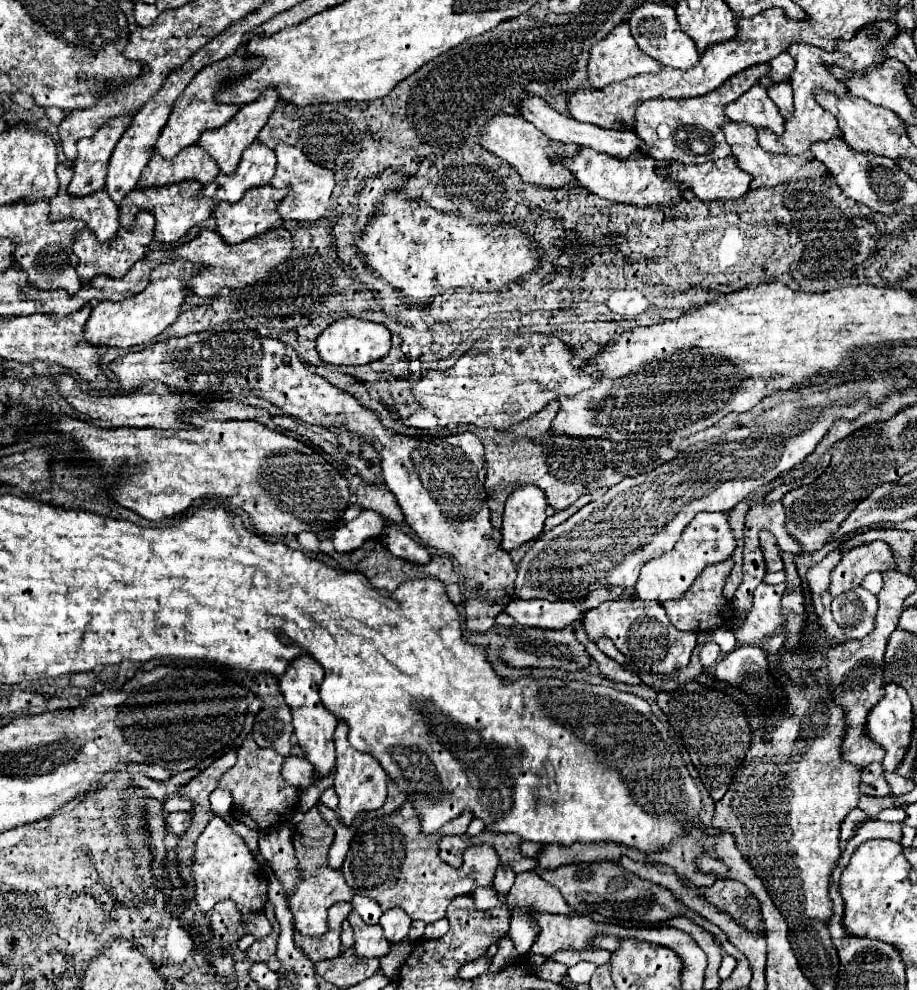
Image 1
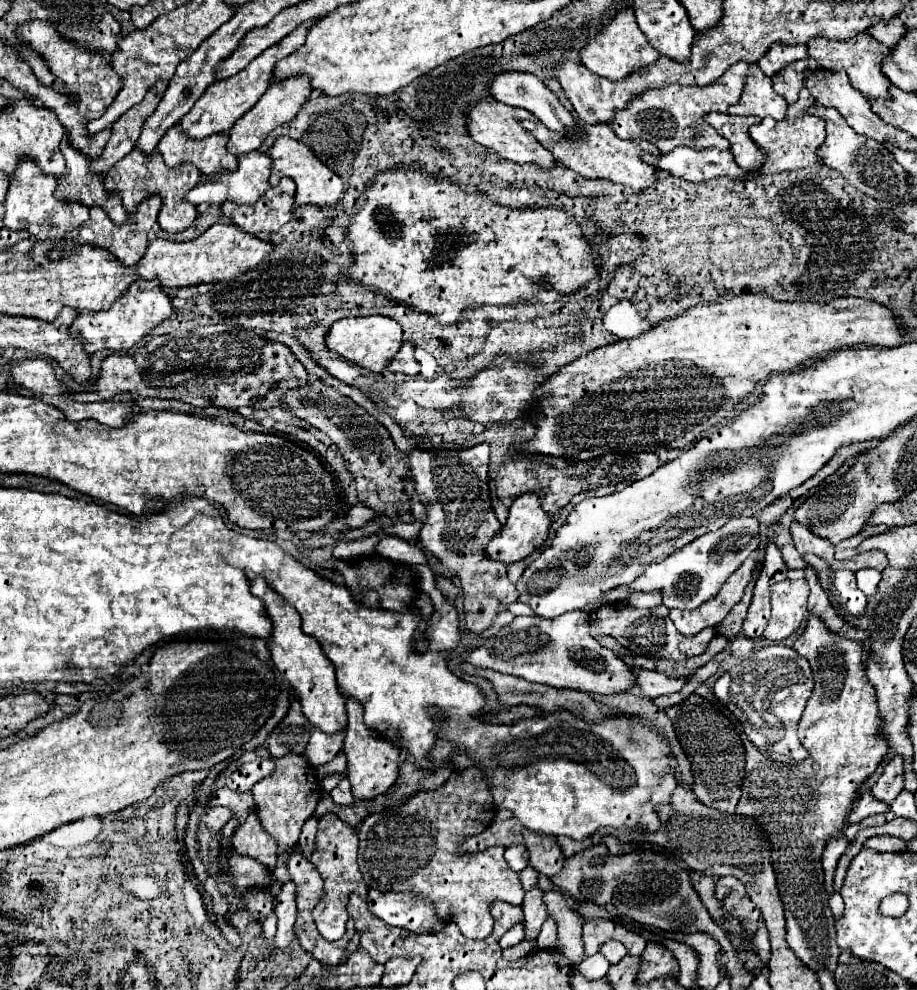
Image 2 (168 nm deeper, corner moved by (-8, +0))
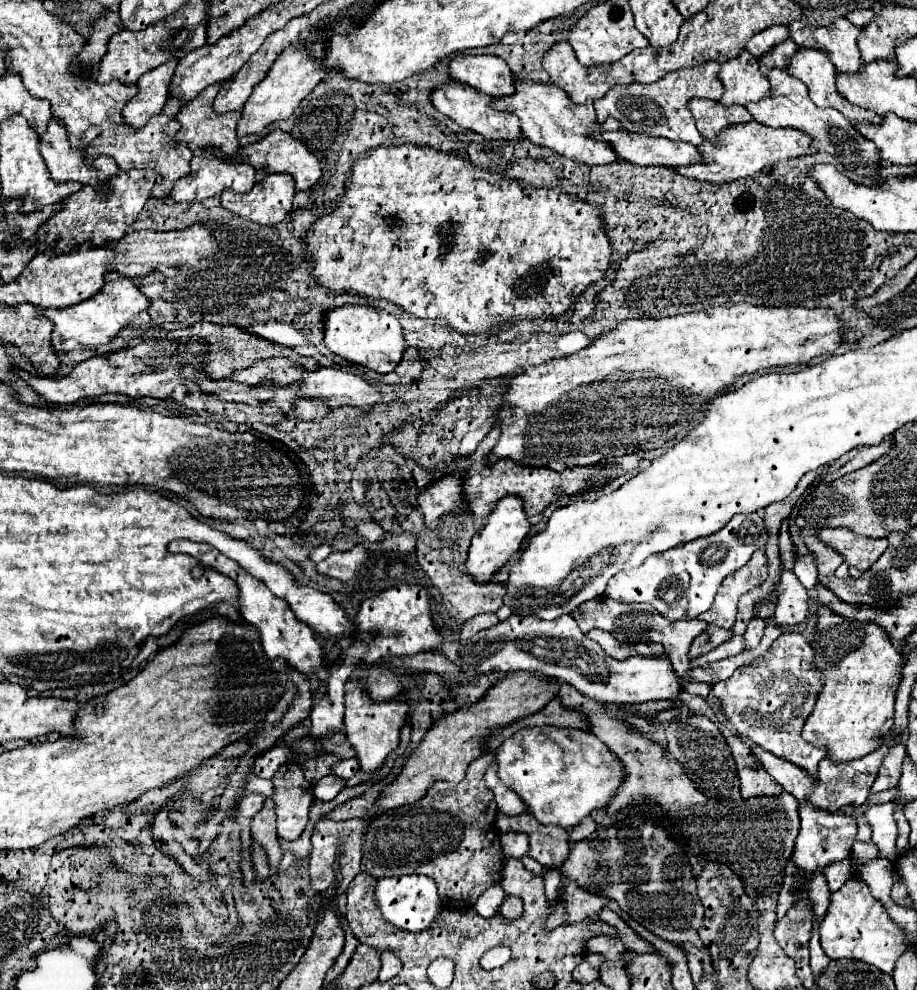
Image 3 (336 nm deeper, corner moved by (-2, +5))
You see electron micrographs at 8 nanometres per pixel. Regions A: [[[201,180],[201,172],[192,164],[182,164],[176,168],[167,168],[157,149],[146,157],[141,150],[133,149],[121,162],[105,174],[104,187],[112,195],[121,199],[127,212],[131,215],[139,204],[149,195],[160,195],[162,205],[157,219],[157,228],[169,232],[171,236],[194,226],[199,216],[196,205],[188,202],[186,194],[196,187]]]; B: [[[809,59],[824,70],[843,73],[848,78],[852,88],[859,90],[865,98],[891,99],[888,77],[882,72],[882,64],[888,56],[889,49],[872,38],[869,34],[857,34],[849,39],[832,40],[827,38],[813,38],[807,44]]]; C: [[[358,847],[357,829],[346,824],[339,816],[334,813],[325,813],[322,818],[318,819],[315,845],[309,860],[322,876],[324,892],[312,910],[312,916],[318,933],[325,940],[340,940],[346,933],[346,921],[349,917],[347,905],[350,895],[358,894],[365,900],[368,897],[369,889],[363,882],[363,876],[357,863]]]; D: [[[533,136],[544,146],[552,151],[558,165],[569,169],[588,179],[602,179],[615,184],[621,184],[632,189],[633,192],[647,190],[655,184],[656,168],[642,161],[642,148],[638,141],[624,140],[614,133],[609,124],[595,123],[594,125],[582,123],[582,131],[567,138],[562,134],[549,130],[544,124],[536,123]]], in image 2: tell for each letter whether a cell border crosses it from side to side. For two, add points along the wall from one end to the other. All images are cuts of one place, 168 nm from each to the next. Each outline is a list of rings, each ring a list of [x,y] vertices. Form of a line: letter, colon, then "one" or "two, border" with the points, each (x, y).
A: one
B: one
C: one
D: one

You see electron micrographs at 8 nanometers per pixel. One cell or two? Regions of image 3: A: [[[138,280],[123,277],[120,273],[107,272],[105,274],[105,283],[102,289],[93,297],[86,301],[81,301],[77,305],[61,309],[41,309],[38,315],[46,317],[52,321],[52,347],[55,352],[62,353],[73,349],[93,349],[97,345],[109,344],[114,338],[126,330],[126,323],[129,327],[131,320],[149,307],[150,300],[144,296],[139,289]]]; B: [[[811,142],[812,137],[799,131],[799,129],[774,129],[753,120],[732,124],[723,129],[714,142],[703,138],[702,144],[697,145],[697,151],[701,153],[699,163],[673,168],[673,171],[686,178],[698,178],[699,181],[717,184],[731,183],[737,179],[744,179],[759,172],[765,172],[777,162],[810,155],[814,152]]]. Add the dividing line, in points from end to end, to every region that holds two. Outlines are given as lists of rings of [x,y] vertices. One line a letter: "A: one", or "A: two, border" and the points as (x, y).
A: one
B: one

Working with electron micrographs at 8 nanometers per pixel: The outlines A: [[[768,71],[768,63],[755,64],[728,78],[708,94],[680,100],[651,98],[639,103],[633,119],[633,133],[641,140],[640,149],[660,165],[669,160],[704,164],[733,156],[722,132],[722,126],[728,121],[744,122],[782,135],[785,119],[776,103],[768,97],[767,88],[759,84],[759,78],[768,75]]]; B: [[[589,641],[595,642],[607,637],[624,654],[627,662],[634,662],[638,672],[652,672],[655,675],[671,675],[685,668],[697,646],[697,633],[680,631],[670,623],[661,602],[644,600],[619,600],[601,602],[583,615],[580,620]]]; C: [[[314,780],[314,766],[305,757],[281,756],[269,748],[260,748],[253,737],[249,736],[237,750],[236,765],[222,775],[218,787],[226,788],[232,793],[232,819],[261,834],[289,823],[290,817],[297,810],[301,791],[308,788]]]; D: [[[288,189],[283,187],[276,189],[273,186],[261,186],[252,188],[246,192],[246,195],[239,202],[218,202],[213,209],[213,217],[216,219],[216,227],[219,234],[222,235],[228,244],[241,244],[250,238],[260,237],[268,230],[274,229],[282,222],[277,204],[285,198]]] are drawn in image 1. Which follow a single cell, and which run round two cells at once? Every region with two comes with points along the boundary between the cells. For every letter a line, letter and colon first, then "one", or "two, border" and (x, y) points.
A: two, border (758, 83), (754, 83), (725, 106), (723, 113), (729, 120)
B: one
C: two, border (286, 757), (282, 762), (281, 775), (289, 783), (301, 790)
D: one

